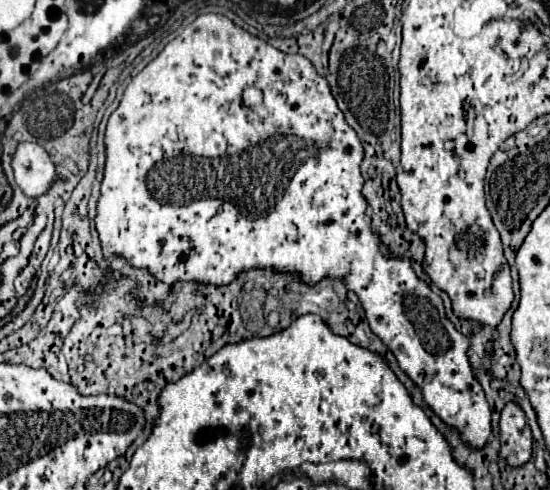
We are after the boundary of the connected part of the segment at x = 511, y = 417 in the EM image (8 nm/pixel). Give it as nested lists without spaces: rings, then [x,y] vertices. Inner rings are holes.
[[[506,404],[500,416],[500,458],[512,466],[524,466],[532,458],[532,432],[516,404]]]

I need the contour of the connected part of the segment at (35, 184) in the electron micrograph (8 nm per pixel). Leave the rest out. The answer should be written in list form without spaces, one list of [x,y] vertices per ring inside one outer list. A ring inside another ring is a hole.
[[[22,142],[12,158],[16,184],[28,198],[38,198],[50,190],[56,180],[56,166],[40,144]]]

